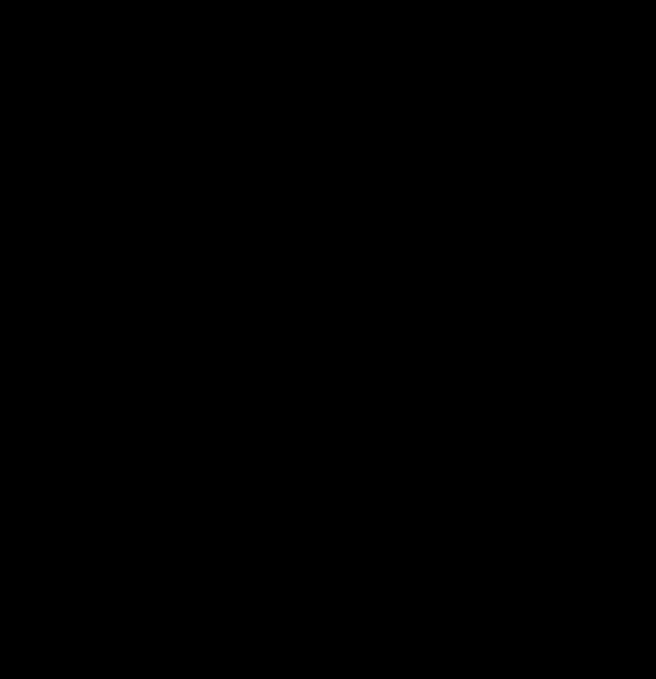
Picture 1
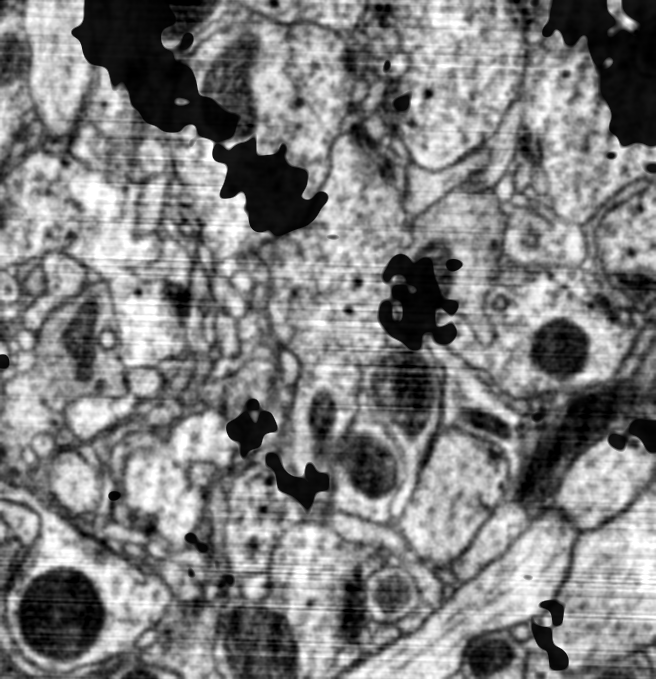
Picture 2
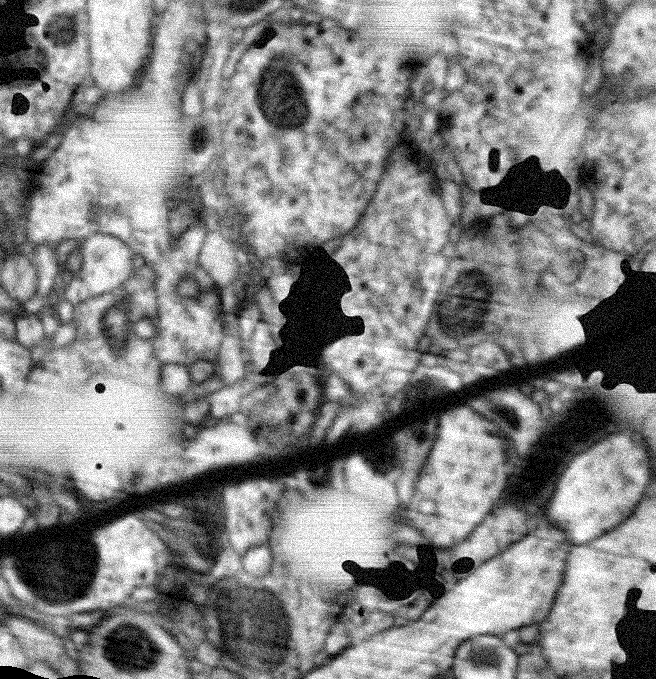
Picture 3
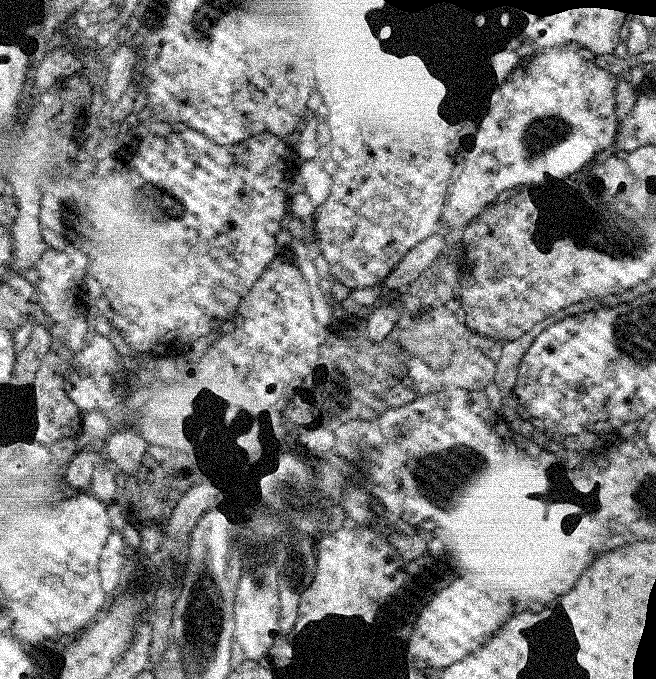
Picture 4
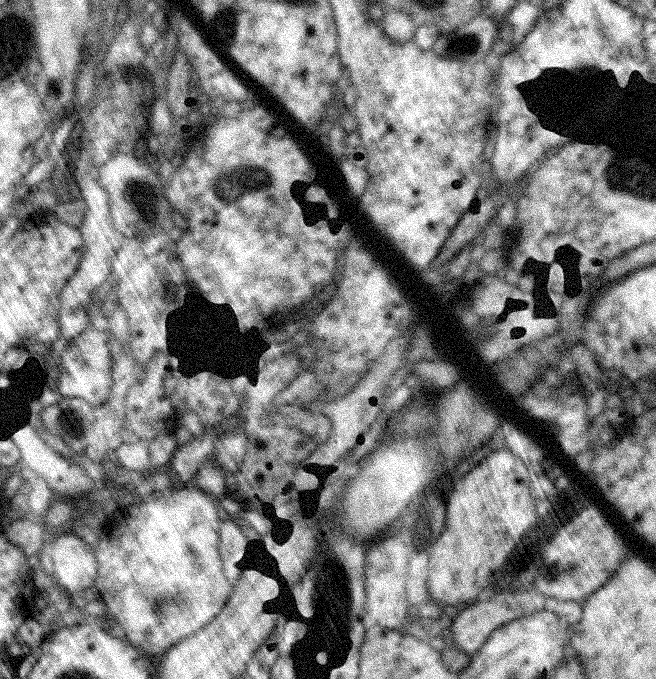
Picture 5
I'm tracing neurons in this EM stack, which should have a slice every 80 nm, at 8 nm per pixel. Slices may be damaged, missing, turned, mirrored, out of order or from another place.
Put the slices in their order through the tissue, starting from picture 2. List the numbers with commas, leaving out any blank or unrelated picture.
2, 3, 4, 5

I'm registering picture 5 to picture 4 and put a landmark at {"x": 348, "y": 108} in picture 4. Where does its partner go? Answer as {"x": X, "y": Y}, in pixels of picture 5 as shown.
{"x": 375, "y": 94}

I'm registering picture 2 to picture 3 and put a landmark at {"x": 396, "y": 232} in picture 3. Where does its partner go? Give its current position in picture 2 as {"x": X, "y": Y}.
{"x": 349, "y": 219}

